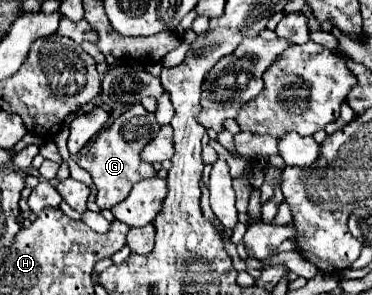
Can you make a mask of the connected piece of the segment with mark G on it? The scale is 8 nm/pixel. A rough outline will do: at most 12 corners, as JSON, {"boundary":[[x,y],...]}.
{"boundary":[[131,105],[97,135],[79,165],[97,205],[111,209],[153,177],[139,153],[157,137],[155,113]]}

